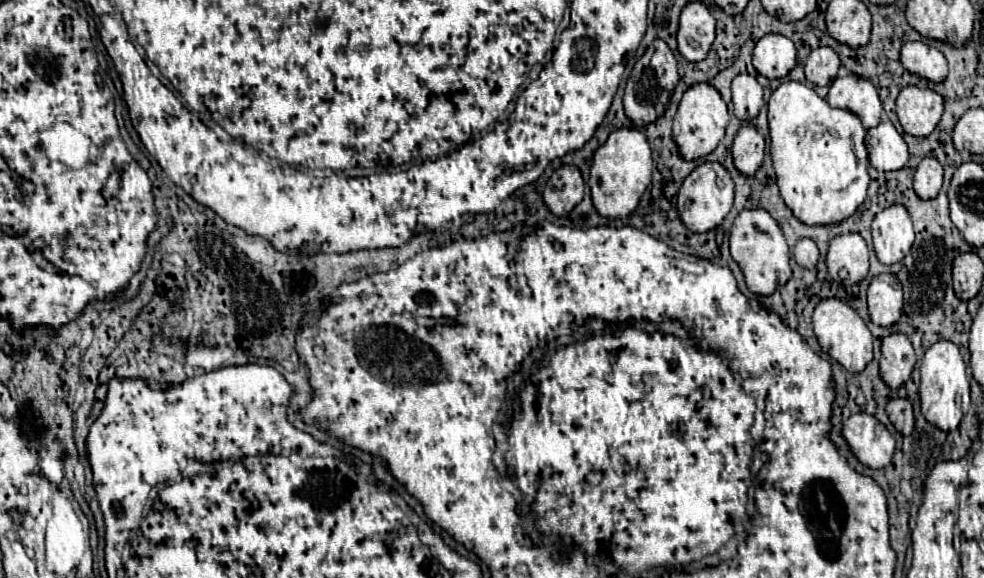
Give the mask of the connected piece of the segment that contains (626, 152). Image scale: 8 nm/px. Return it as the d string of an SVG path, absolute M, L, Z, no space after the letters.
M627 127L613 131L607 143L595 151L591 165L589 187L597 213L607 219L629 217L651 183L651 171L653 171L653 163L651 163L651 149L647 137L641 131Z

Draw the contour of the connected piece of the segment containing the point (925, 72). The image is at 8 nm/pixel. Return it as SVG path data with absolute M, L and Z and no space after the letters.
M905 43L901 47L901 65L917 77L941 83L947 77L947 61L943 53L925 43Z

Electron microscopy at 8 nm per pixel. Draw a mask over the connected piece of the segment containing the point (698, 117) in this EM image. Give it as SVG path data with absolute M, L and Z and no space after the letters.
M697 83L691 89L687 89L683 93L683 99L679 103L679 109L677 109L677 115L675 115L675 121L673 121L673 139L677 143L679 155L685 161L693 161L693 159L705 157L711 151L715 151L715 147L719 145L719 141L725 135L727 121L729 121L727 105L721 99L719 91L715 91L707 83Z

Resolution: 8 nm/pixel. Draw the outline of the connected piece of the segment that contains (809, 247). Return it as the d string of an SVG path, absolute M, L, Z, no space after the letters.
M801 239L793 249L793 257L801 267L815 269L817 259L819 259L819 249L811 239Z

